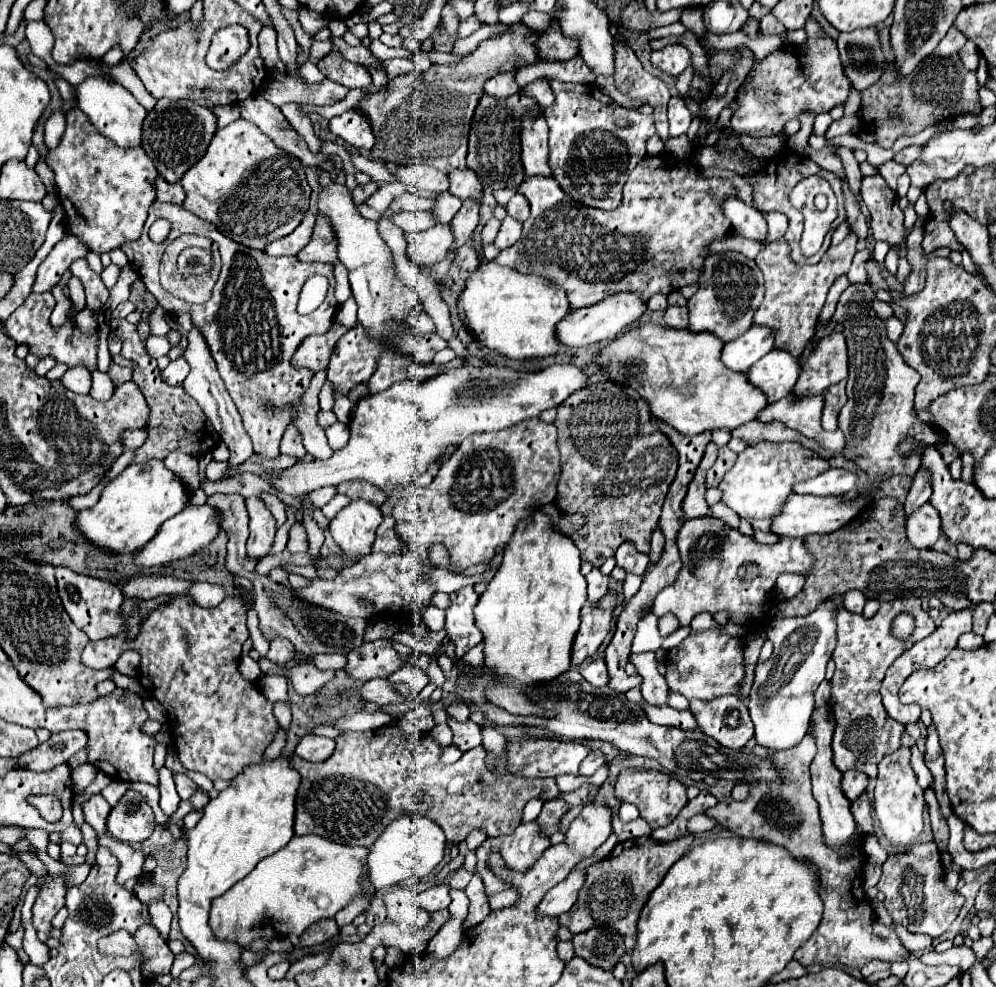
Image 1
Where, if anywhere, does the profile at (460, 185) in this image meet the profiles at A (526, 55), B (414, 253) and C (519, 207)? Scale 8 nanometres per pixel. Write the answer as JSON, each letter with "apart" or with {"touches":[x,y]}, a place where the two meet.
{"A":{"touches":[457,169]},"B":"apart","C":"apart"}

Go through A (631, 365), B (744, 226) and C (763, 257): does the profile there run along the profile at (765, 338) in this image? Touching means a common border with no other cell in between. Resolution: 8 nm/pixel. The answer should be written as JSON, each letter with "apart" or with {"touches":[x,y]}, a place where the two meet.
{"A":{"touches":[725,365]},"B":"apart","C":{"touches":[767,328]}}

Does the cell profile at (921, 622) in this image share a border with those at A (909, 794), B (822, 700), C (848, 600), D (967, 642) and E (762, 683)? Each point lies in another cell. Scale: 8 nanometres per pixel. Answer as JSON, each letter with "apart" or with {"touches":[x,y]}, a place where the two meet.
{"A":{"touches":[882,758]},"B":{"touches":[830,693]},"C":{"touches":[848,610]},"D":"apart","E":{"touches":[835,632]}}

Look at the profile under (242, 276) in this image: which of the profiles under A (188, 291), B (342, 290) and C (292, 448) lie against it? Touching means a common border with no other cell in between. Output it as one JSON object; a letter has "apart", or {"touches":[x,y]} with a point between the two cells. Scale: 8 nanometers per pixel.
{"A":{"touches":[174,294]},"B":{"touches":[334,285]},"C":{"touches":[281,438]}}

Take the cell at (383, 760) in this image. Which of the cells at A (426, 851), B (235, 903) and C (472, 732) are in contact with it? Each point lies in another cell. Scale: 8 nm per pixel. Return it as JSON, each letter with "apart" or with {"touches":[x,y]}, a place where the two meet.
{"A":{"touches":[418,813]},"B":{"touches":[331,840]},"C":{"touches":[472,747]}}

